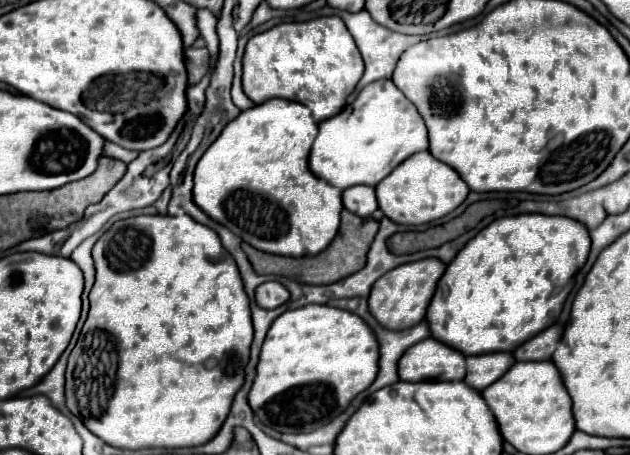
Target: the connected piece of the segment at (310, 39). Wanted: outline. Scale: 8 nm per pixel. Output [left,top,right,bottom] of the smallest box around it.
[242,16,364,122]

